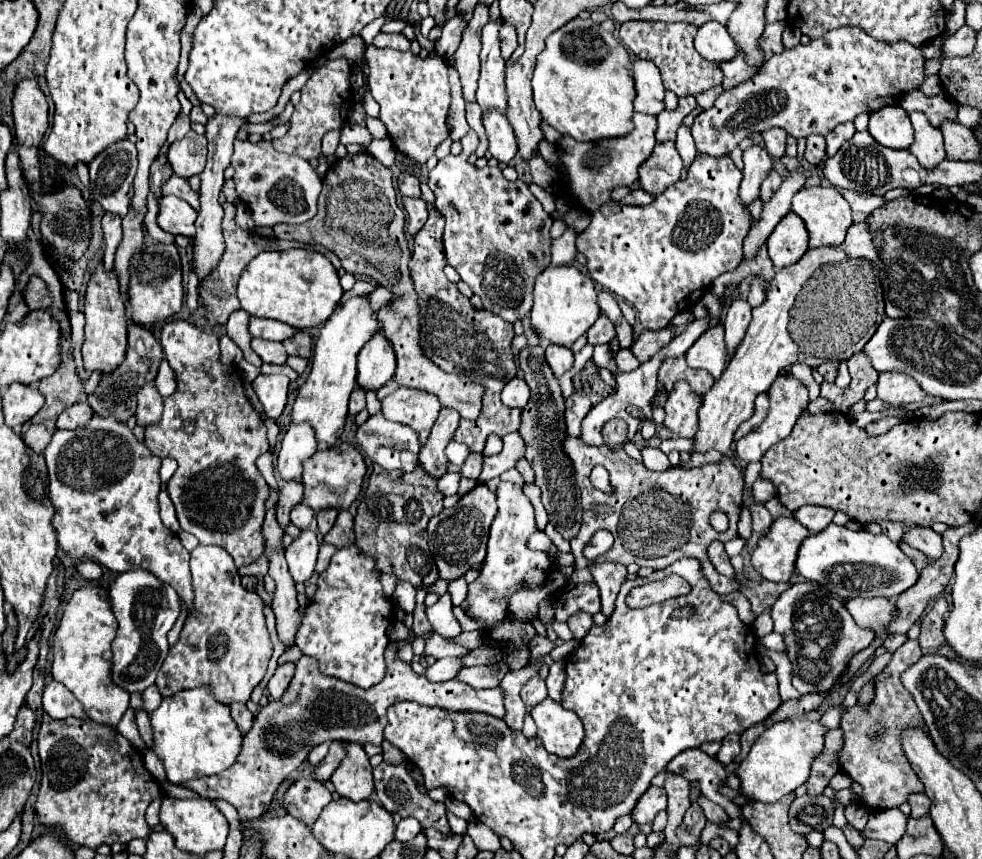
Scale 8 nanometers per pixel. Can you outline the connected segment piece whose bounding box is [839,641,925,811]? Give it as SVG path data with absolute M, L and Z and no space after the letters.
M907 641L901 649L897 649L887 665L887 677L879 681L879 689L875 689L875 701L871 701L869 709L859 709L853 705L845 709L841 717L841 729L845 737L845 745L839 753L841 769L851 775L863 787L865 807L871 811L887 809L891 805L901 805L907 801L909 793L923 791L919 777L911 769L907 757L903 757L899 745L899 731L905 727L925 727L919 709L915 707L913 697L901 683L901 673L911 667L921 657L921 649L917 641Z

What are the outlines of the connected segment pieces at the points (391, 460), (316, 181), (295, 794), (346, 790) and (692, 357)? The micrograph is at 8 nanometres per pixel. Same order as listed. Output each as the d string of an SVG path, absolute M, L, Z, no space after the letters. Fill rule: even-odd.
M381 413L357 429L357 441L365 455L383 469L411 473L417 467L419 435L411 427L387 421Z
M237 139L231 167L235 169L233 181L237 187L237 195L241 203L249 207L257 227L273 227L277 223L297 225L315 217L317 197L321 193L321 179L305 159L279 153L269 141L251 143Z
M297 779L285 793L285 811L305 825L313 825L321 815L323 807L331 801L331 793L325 785L315 783L313 779Z
M347 741L345 751L347 755L331 775L331 783L341 797L347 797L351 801L367 799L375 791L369 757L363 751L363 745L353 741Z
M715 325L695 341L685 353L685 361L693 369L705 369L717 381L727 365L727 349L723 349L723 327Z

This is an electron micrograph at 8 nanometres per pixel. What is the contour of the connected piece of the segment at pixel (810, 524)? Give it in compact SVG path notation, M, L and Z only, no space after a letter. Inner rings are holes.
M801 507L799 511L793 513L793 517L801 525L805 525L811 535L823 531L833 521L833 515L835 511L831 511L829 507Z

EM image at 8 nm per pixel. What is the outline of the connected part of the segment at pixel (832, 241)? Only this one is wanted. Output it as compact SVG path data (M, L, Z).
M807 187L801 189L793 197L793 207L791 207L805 223L805 229L809 233L809 249L815 247L831 247L831 245L841 245L845 239L847 229L853 225L851 219L851 207L849 203L841 197L841 193L833 187Z

